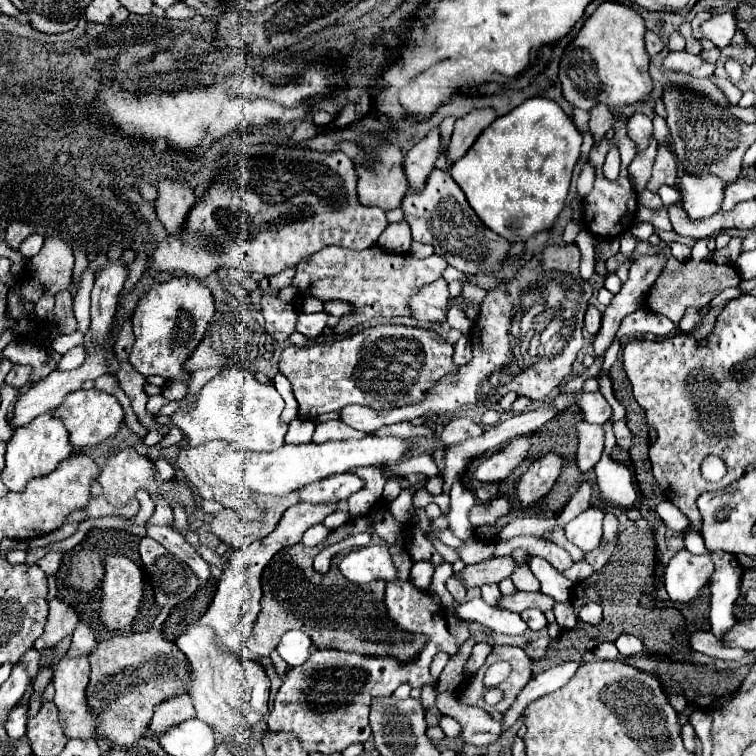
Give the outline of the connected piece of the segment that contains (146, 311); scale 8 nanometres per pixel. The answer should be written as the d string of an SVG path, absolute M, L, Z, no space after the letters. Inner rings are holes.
M176 277L172 281L154 285L154 289L150 289L140 299L138 307L132 313L136 343L132 345L128 361L144 377L162 375L166 379L188 379L188 373L182 371L182 365L204 337L212 315L214 297L210 289L194 277Z

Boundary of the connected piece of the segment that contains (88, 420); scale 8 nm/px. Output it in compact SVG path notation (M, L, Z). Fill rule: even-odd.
M80 389L76 393L70 393L70 397L64 399L64 403L56 409L56 413L60 415L66 431L70 433L70 443L76 451L96 447L96 445L104 443L106 439L114 437L120 423L124 421L124 411L122 411L120 403L112 395L102 393L98 389L88 389L88 391Z

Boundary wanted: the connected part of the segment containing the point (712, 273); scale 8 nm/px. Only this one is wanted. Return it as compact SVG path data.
M638 241L636 245L636 251L634 251L634 257L640 257L640 255L648 255L648 253L664 253L668 257L666 261L666 267L664 271L660 273L660 277L656 279L656 283L652 285L652 289L648 291L648 297L646 297L646 303L648 307L654 311L654 313L660 313L660 315L666 315L668 319L672 319L674 323L678 323L686 309L688 307L694 307L694 309L704 309L708 307L708 303L720 293L724 291L726 287L736 287L740 283L740 275L736 271L736 267L732 263L714 263L714 261L678 261L670 255L670 249L666 243L660 243L660 245L650 245L646 241Z

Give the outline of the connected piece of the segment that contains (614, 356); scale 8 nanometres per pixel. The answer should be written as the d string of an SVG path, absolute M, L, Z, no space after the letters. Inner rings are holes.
M615 339L611 346L608 348L605 359L602 364L603 373L609 377L609 370L614 362L618 359L621 350L621 343L618 339Z

